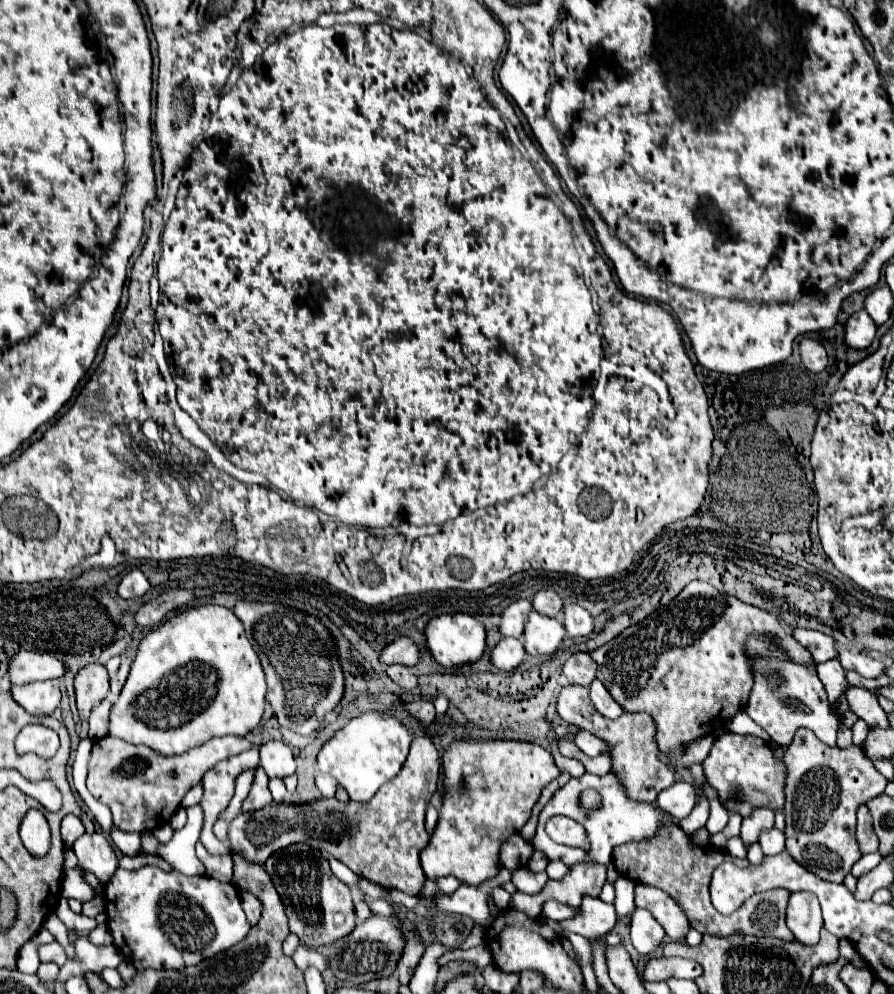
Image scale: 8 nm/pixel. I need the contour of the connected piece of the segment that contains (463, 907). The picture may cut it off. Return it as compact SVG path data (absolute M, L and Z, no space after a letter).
M501 868L495 880L487 882L485 886L461 886L455 894L443 894L433 898L435 910L441 912L455 912L461 916L469 916L477 926L489 928L489 908L487 908L487 896L493 892L495 886L501 886L511 881L513 870Z

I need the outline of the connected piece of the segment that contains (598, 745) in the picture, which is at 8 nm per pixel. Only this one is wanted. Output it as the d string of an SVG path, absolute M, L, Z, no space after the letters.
M573 730L573 742L581 752L585 752L589 756L595 756L599 752L609 752L607 744L601 738L597 738L585 730Z

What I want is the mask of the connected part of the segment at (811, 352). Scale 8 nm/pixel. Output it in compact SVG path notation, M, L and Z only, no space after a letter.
M803 338L799 342L799 352L801 352L801 362L807 370L823 372L827 368L827 352L819 342L811 338Z

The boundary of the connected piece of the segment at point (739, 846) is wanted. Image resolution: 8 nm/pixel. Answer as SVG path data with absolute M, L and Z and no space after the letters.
M731 838L731 840L727 842L725 852L731 854L731 856L735 856L735 858L745 858L745 856L747 856L747 852L745 852L745 848L743 848L743 842L739 842L737 838Z

